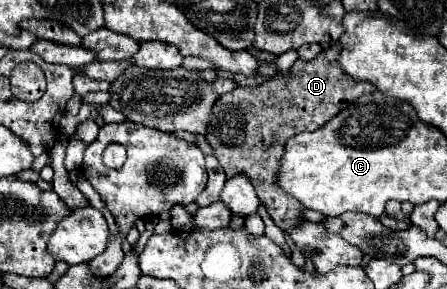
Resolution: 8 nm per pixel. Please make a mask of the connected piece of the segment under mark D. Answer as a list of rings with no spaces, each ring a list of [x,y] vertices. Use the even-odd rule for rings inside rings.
[[[336,41],[328,49],[320,51],[312,61],[298,59],[294,67],[290,67],[288,77],[276,75],[258,87],[238,87],[232,93],[222,95],[212,109],[214,119],[206,141],[212,145],[216,159],[226,171],[226,177],[246,173],[252,179],[256,193],[266,205],[270,217],[284,231],[302,225],[304,211],[302,203],[296,197],[276,185],[286,141],[300,131],[320,129],[346,105],[366,93],[376,91],[372,83],[354,81],[348,73],[342,71],[338,63],[340,49],[342,45]]]

